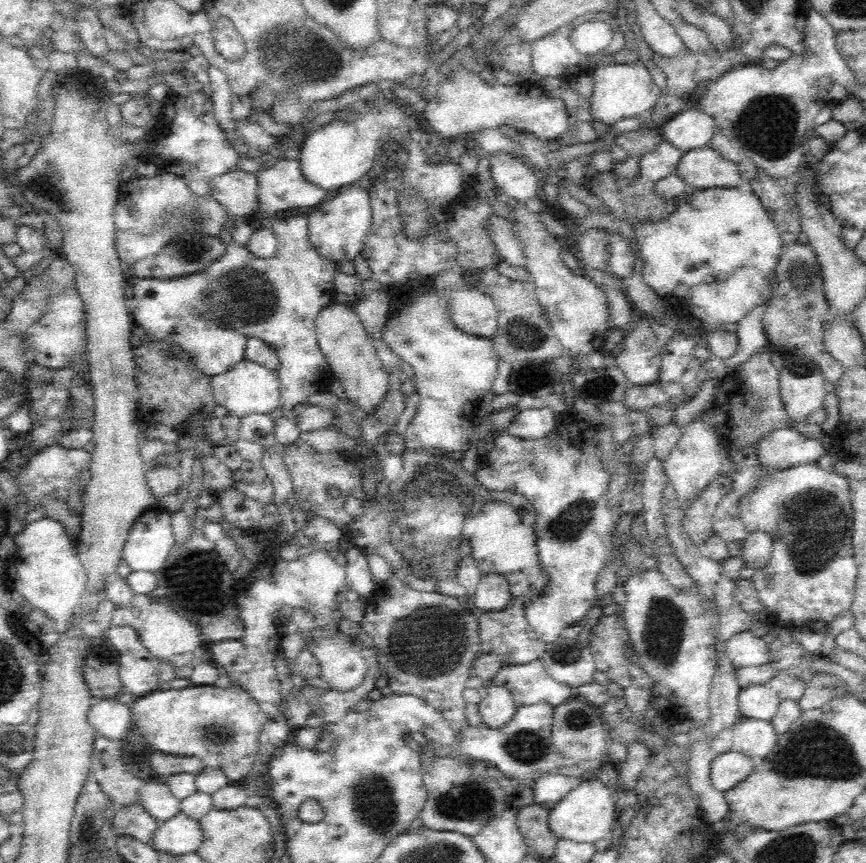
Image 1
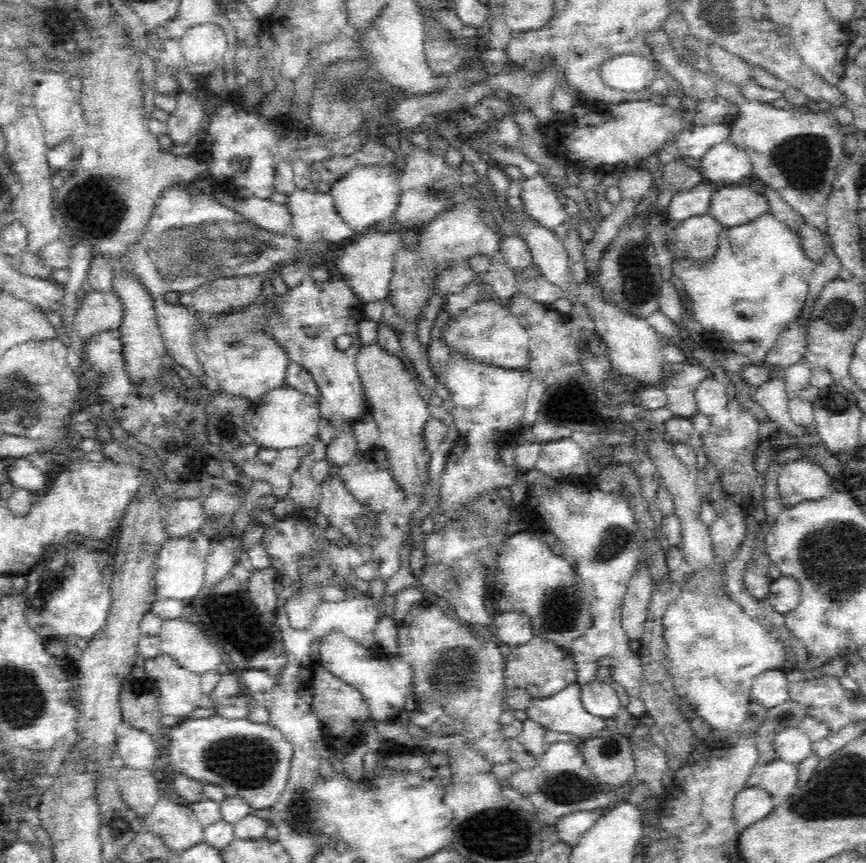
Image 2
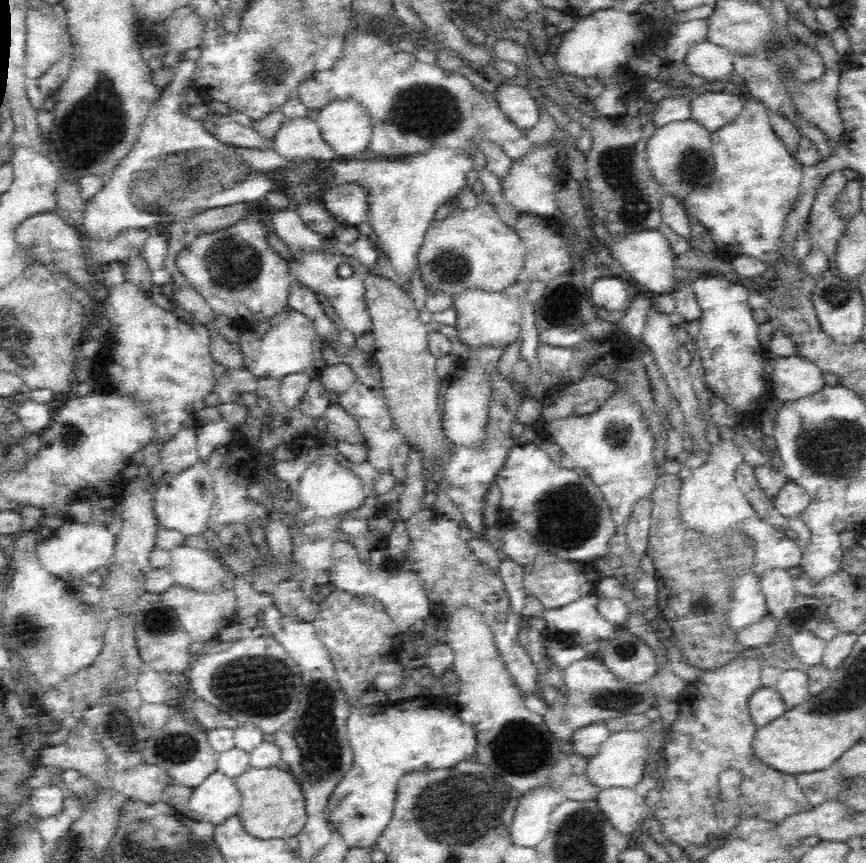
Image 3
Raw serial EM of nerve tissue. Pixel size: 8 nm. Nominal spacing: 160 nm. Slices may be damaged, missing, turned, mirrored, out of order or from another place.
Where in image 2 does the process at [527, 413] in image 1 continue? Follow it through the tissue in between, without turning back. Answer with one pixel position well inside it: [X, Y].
[557, 458]

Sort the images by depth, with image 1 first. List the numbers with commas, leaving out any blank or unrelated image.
1, 2, 3

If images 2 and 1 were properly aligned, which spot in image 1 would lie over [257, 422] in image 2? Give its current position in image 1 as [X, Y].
[221, 393]

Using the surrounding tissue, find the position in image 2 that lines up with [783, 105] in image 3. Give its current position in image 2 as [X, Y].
[795, 205]

